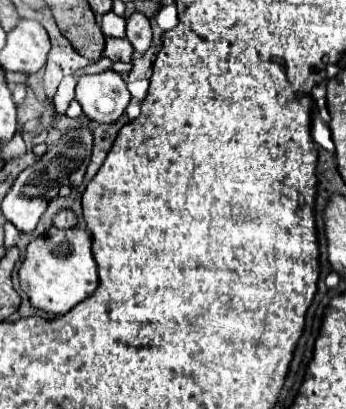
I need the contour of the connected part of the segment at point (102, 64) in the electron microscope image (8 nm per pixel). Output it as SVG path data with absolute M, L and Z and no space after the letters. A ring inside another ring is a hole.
M102 56L98 61L96 61L93 65L87 66L83 69L80 69L75 72L74 76L76 78L86 75L86 74L98 74L103 72L104 70L110 69L112 67L112 62L110 59Z

